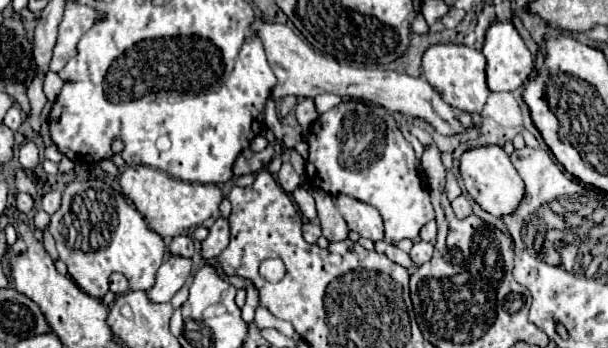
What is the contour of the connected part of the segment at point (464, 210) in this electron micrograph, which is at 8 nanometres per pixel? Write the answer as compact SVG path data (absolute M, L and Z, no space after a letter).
M457 196L451 202L451 206L453 206L453 212L455 212L457 218L467 218L471 214L471 204L469 204L469 200L465 196Z

